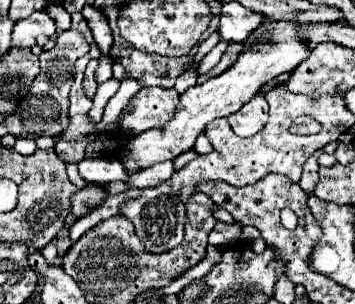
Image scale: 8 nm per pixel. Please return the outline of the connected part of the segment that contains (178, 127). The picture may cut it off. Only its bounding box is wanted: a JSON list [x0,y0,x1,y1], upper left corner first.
[124,21,312,171]

